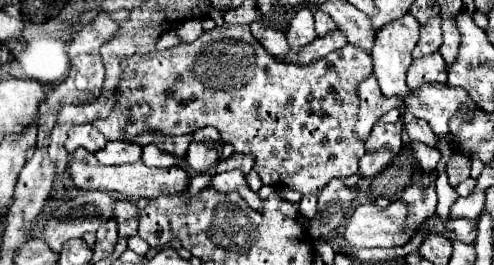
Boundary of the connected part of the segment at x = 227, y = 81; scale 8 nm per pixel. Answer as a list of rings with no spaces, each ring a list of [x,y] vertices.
[[[224,23],[204,31],[192,43],[126,57],[120,67],[122,77],[116,87],[118,99],[114,107],[106,119],[92,123],[108,141],[130,143],[148,131],[170,137],[188,135],[200,129],[200,125],[212,125],[236,153],[254,155],[254,171],[262,183],[284,185],[302,195],[318,195],[328,181],[354,175],[364,155],[364,143],[352,137],[352,117],[356,117],[356,89],[372,75],[372,55],[356,45],[346,45],[308,67],[282,65],[280,61],[272,61],[272,55],[254,39],[250,25]]]

